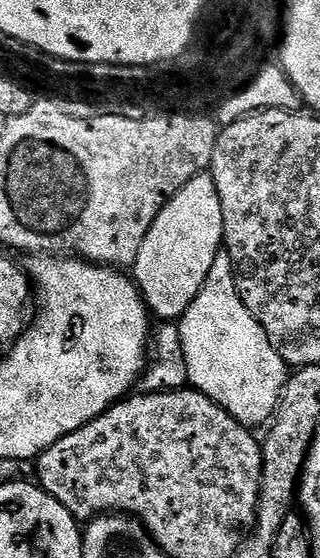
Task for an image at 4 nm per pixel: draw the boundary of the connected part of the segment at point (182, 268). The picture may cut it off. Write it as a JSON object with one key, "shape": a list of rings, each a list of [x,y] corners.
{"shape":[[[209,171],[193,176],[164,206],[164,210],[156,214],[156,222],[152,222],[152,230],[148,230],[144,246],[140,246],[140,254],[132,269],[132,279],[138,285],[147,309],[157,319],[159,316],[159,321],[177,321],[188,310],[188,306],[192,306],[196,294],[200,294],[208,278],[208,270],[212,270],[212,262],[216,262],[216,254],[223,251],[223,230],[224,214],[220,210],[220,194],[216,194],[216,182]]]}

